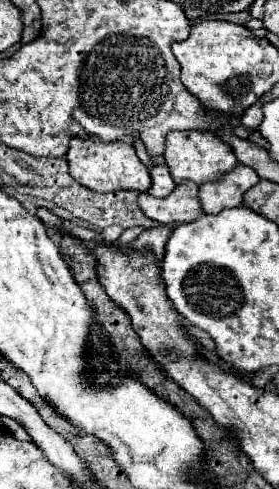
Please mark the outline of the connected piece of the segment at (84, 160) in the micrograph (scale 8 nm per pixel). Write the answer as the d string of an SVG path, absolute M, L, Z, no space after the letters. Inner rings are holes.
M74 137L70 141L70 149L66 153L70 175L82 183L84 187L96 193L112 193L112 191L138 191L146 193L152 185L150 171L142 165L132 145L126 143L100 143L100 141L84 141Z

